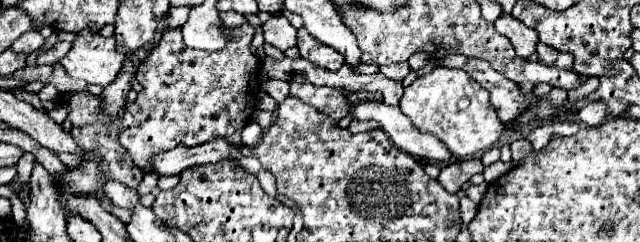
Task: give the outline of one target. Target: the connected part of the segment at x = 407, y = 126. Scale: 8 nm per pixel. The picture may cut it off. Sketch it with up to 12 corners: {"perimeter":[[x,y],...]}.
{"perimeter":[[368,101],[350,115],[376,119],[398,149],[448,163],[446,145],[420,133],[400,107]]}

